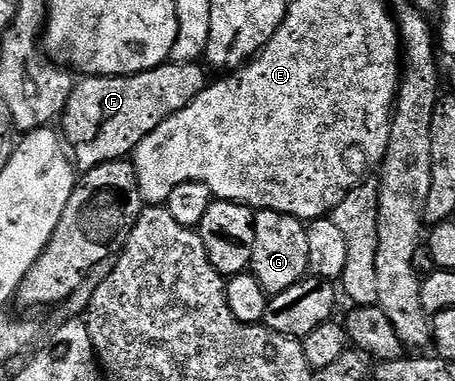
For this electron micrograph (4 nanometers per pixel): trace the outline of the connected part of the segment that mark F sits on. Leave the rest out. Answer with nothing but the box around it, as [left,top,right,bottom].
[60,62,208,171]

